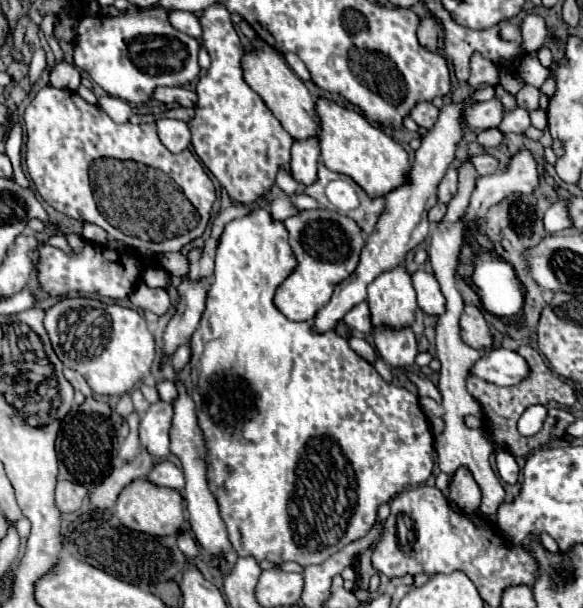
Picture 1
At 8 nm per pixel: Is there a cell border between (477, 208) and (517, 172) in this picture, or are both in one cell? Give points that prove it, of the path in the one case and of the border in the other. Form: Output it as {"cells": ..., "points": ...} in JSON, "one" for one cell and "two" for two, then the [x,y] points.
{"cells":"one","points":[[475,203]]}

